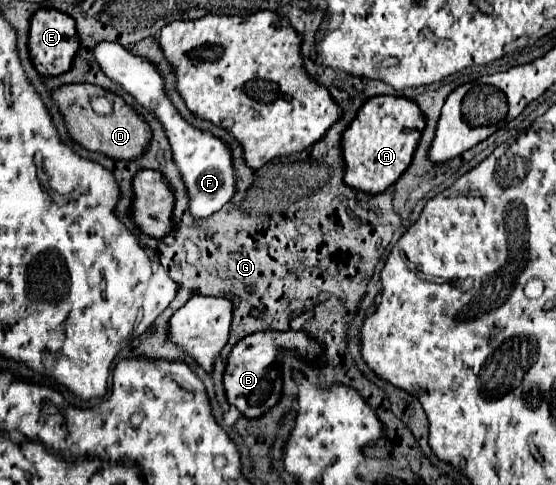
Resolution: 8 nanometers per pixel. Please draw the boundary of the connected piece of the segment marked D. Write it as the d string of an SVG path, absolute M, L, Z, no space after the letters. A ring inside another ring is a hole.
M69 84L69 86L61 86L59 90L53 92L53 100L59 104L59 110L65 116L65 124L71 132L71 136L87 150L91 152L101 152L109 158L115 160L133 160L139 158L145 152L145 146L149 146L149 138L151 138L151 128L149 124L143 120L143 116L139 116L137 110L133 110L129 104L125 108L123 98L115 96L113 92L107 92L101 86L95 84ZM95 96L107 96L113 100L113 112L107 116L99 116L93 112L91 108L91 98Z

